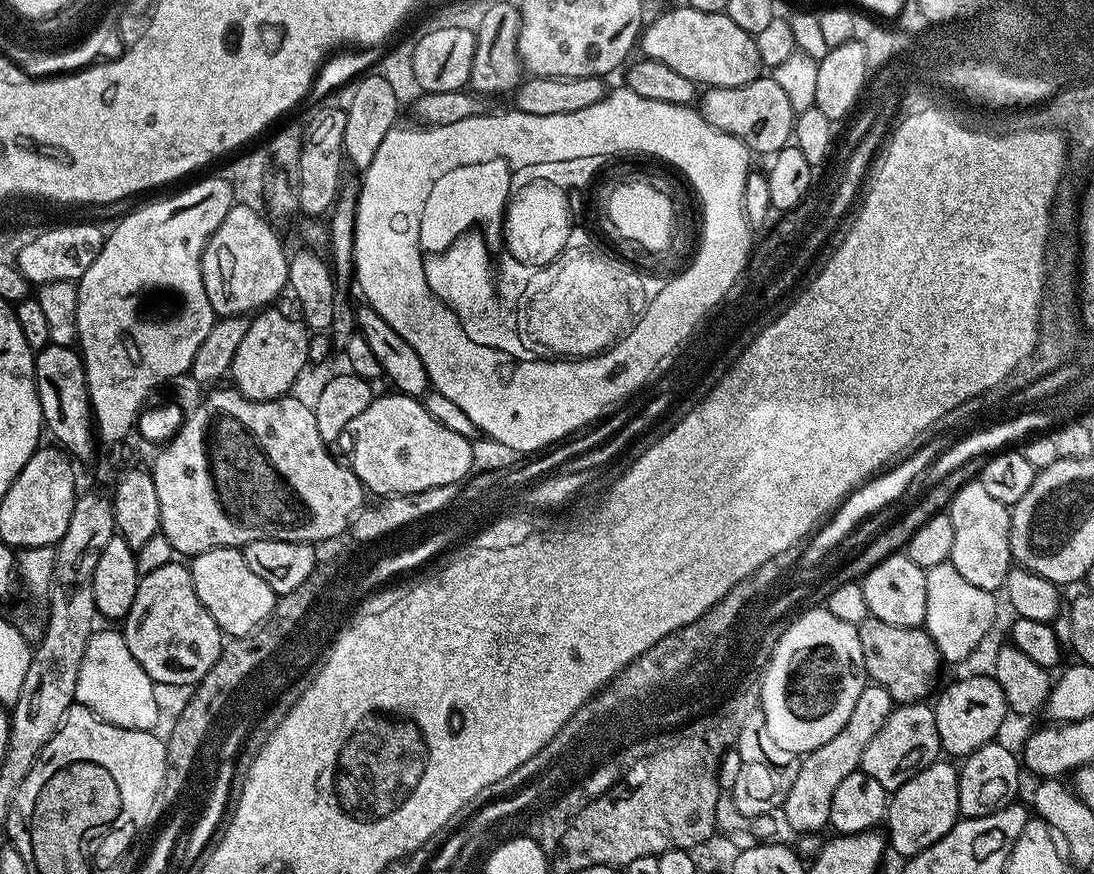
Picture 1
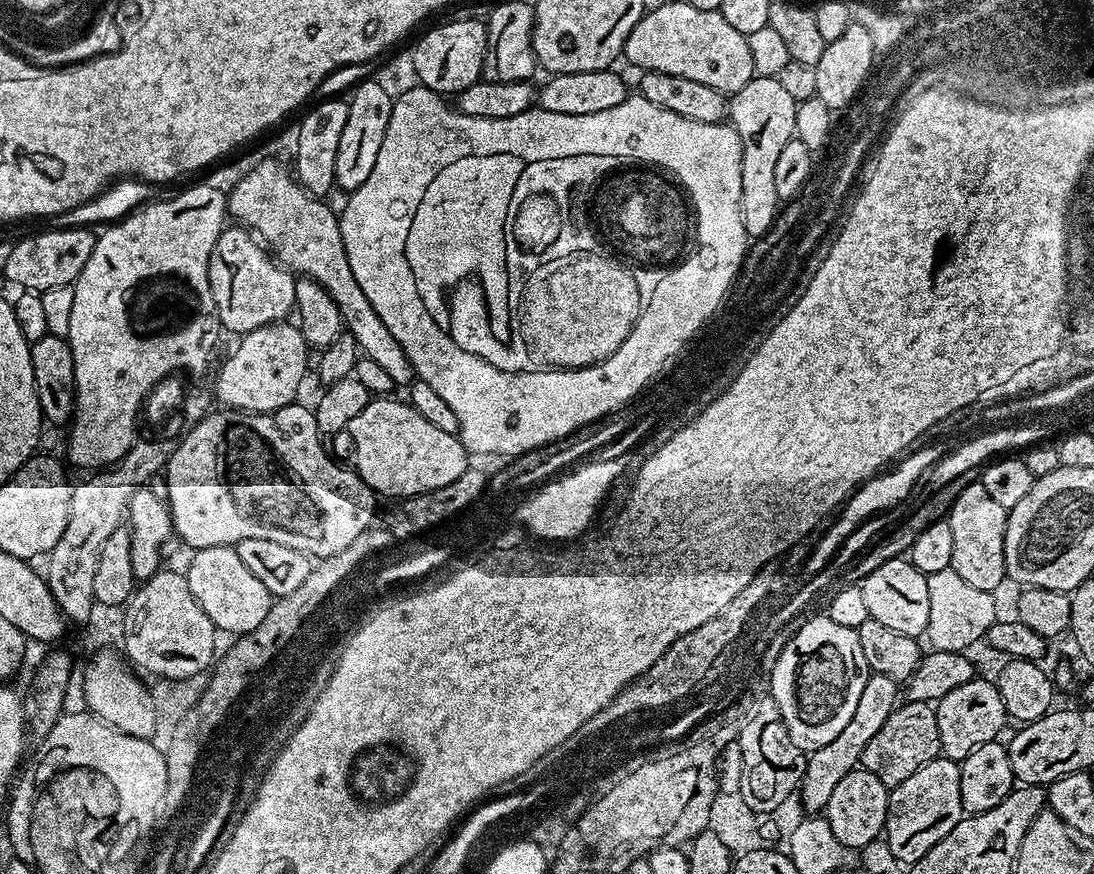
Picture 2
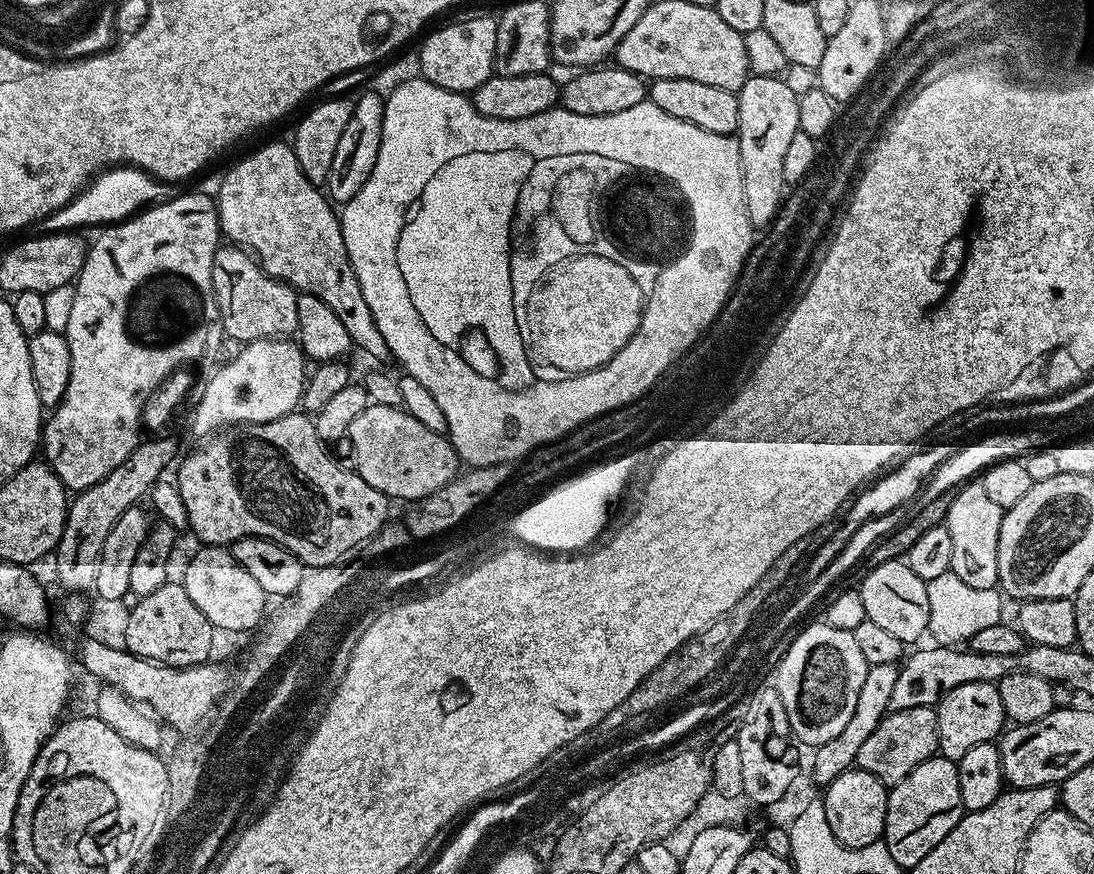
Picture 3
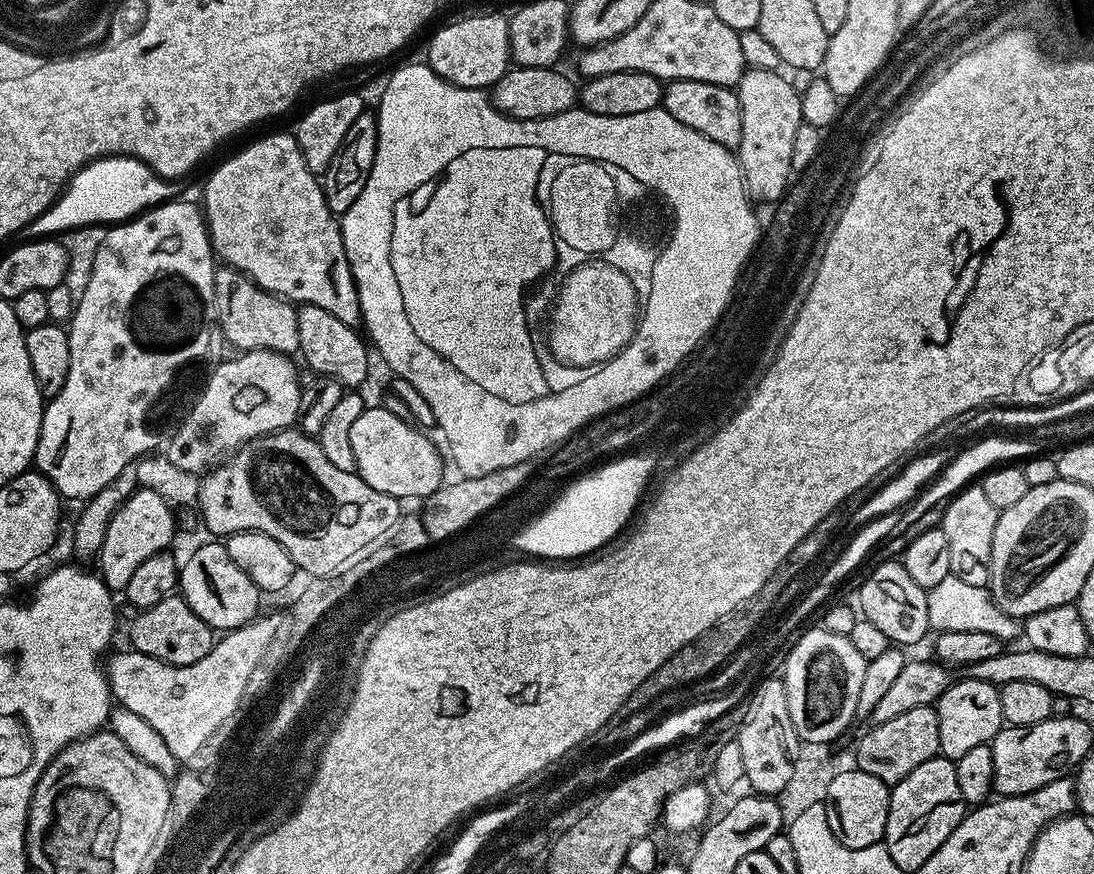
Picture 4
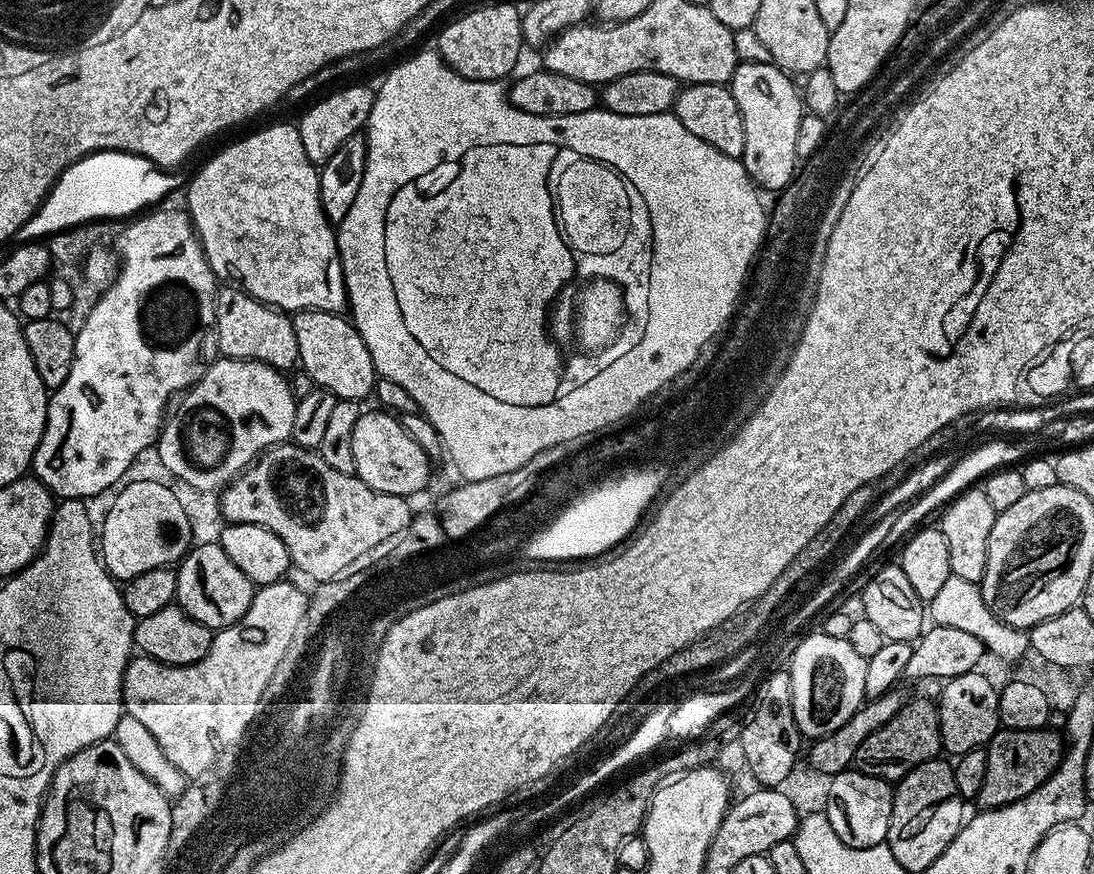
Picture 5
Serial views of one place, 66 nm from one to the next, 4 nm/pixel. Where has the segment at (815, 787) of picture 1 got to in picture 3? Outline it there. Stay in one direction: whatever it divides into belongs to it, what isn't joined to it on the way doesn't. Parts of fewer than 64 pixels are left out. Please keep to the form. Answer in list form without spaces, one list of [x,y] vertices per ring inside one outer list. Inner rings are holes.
[[[874,664],[869,667],[866,682],[862,682],[862,690],[858,693],[858,703],[854,706],[854,714],[850,714],[850,722],[846,722],[844,729],[838,733],[838,738],[830,738],[830,742],[819,745],[812,756],[810,775],[817,785],[826,786],[838,778],[838,774],[848,771],[856,762],[858,750],[862,742],[874,734],[878,722],[882,722],[888,715],[890,697],[894,686],[898,683],[899,667],[896,664]]]

